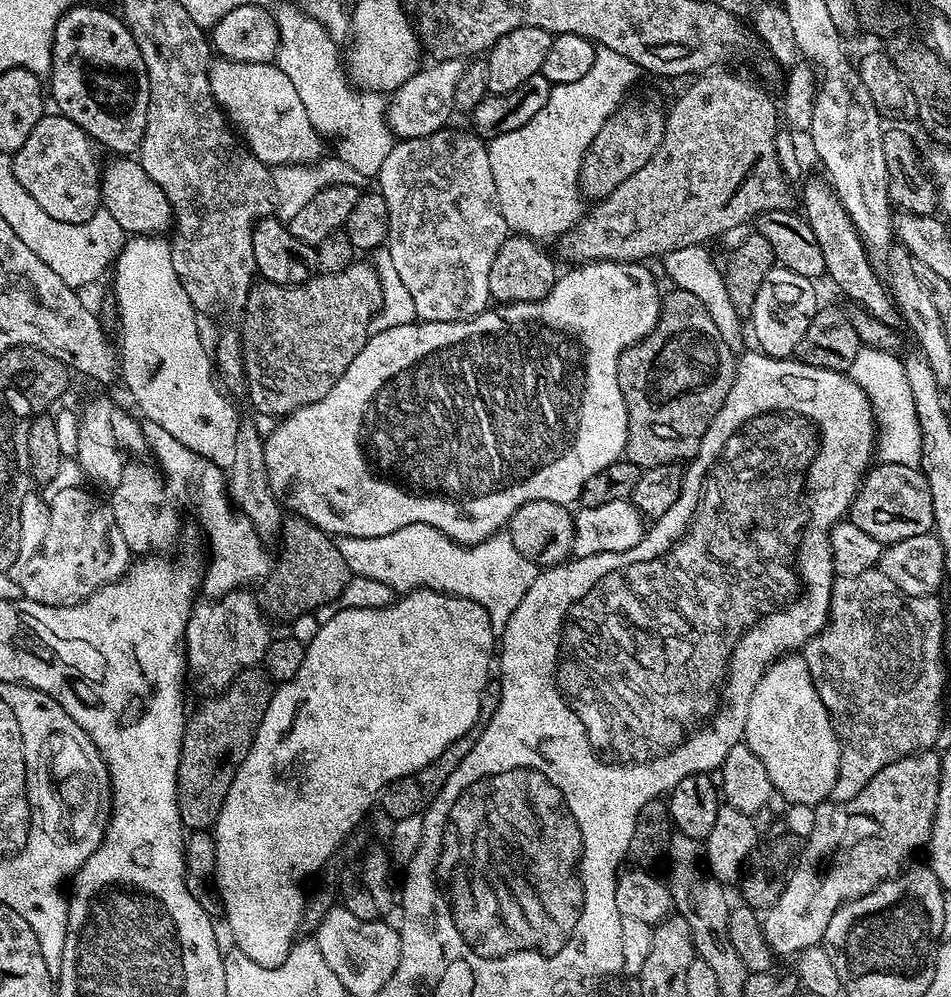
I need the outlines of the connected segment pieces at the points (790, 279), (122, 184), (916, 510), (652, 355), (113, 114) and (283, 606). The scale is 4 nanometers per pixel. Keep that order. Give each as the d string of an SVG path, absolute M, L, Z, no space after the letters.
M773 266L770 274L762 282L762 290L758 290L758 298L754 298L754 310L750 317L752 332L756 335L759 351L764 356L789 356L796 351L798 342L802 342L802 334L806 334L806 326L814 318L818 301L816 301L817 285L802 274L794 274L794 270Z
M112 158L109 164L103 165L100 174L100 202L103 211L109 212L118 221L118 226L122 226L122 230L126 234L133 236L164 234L164 231L167 233L174 224L172 207L166 194L162 194L162 186L158 186L158 182L154 182L154 178L150 178L150 174L146 174L146 170L142 170L140 161L136 158Z
M873 463L860 482L860 489L852 500L850 523L858 530L866 530L881 546L902 542L902 538L918 538L918 534L932 532L934 528L934 502L930 498L930 486L919 468L897 464Z
M678 286L673 287L673 292L663 297L660 317L652 333L643 342L626 349L618 362L618 386L628 415L628 441L624 456L629 462L643 470L691 460L712 419L718 410L722 410L726 394L730 394L730 386L734 386L737 357L737 353L722 342L722 334L718 334L718 326L714 326L714 318L710 318L703 300Z
M79 4L64 13L54 30L51 103L53 100L55 111L70 118L101 149L109 148L112 154L135 153L146 134L150 106L150 82L142 50L115 11Z
M295 514L285 515L282 520L282 540L283 536L284 552L296 576L273 575L272 584L265 583L264 593L258 596L260 609L273 621L296 620L307 612L308 615L315 613L324 604L336 601L338 594L346 590L346 582L353 578L350 566L346 566L338 551L336 540L306 518Z

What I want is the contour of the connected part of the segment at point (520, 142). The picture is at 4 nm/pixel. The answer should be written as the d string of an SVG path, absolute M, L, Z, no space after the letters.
M597 47L594 66L590 66L584 77L578 78L578 82L555 85L546 106L542 106L542 110L538 110L526 126L518 126L518 130L510 130L510 134L487 141L490 174L494 174L498 206L509 230L521 236L530 236L537 242L549 242L563 237L580 221L586 211L586 200L580 190L580 167L584 155L590 142L594 142L594 134L602 130L606 118L610 118L612 111L625 103L624 91L635 82L636 75L637 66L630 58L624 58L618 50Z

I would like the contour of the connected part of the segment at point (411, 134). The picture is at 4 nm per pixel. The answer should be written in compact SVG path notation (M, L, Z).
M437 60L416 69L416 73L391 95L386 104L386 119L393 137L397 141L426 138L426 134L434 134L438 130L449 127L451 116L454 116L454 86L458 86L458 78L464 73L464 60Z

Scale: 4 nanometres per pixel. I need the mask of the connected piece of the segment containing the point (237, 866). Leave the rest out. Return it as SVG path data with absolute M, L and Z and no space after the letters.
M418 588L414 592L403 593L399 598L393 599L390 606L385 608L367 608L366 610L346 610L339 609L334 614L334 618L327 620L325 624L319 625L315 629L317 632L313 634L312 641L307 641L304 657L302 658L302 666L298 669L298 674L294 674L292 680L283 681L273 691L270 698L270 706L266 706L266 714L262 718L262 722L256 731L254 742L250 746L250 750L246 754L246 758L242 758L242 766L238 766L238 774L234 774L234 782L230 782L230 794L226 794L226 802L222 802L222 810L218 814L214 825L214 835L216 838L216 875L214 877L214 887L219 895L222 905L222 916L228 919L228 928L232 931L232 936L236 939L235 947L242 954L246 954L246 958L254 958L254 962L258 962L258 966L263 968L273 968L282 962L286 962L286 958L290 954L294 941L297 939L300 931L300 919L302 918L302 910L306 899L306 887L304 888L304 879L307 876L315 877L319 873L320 868L326 862L330 854L338 850L338 846L356 827L365 823L364 815L371 810L379 801L380 794L384 787L388 784L393 784L398 778L414 774L418 770L422 770L422 766L426 766L430 762L434 762L434 758L438 758L446 750L446 746L450 746L458 738L462 738L462 734L466 734L466 730L470 730L470 726L474 726L474 722L478 718L478 706L482 702L482 694L484 687L487 686L490 679L490 673L494 668L494 649L498 644L497 633L492 631L492 623L486 614L486 610L482 606L478 606L478 602L467 600L465 596L449 596L447 592L435 592L429 588Z

